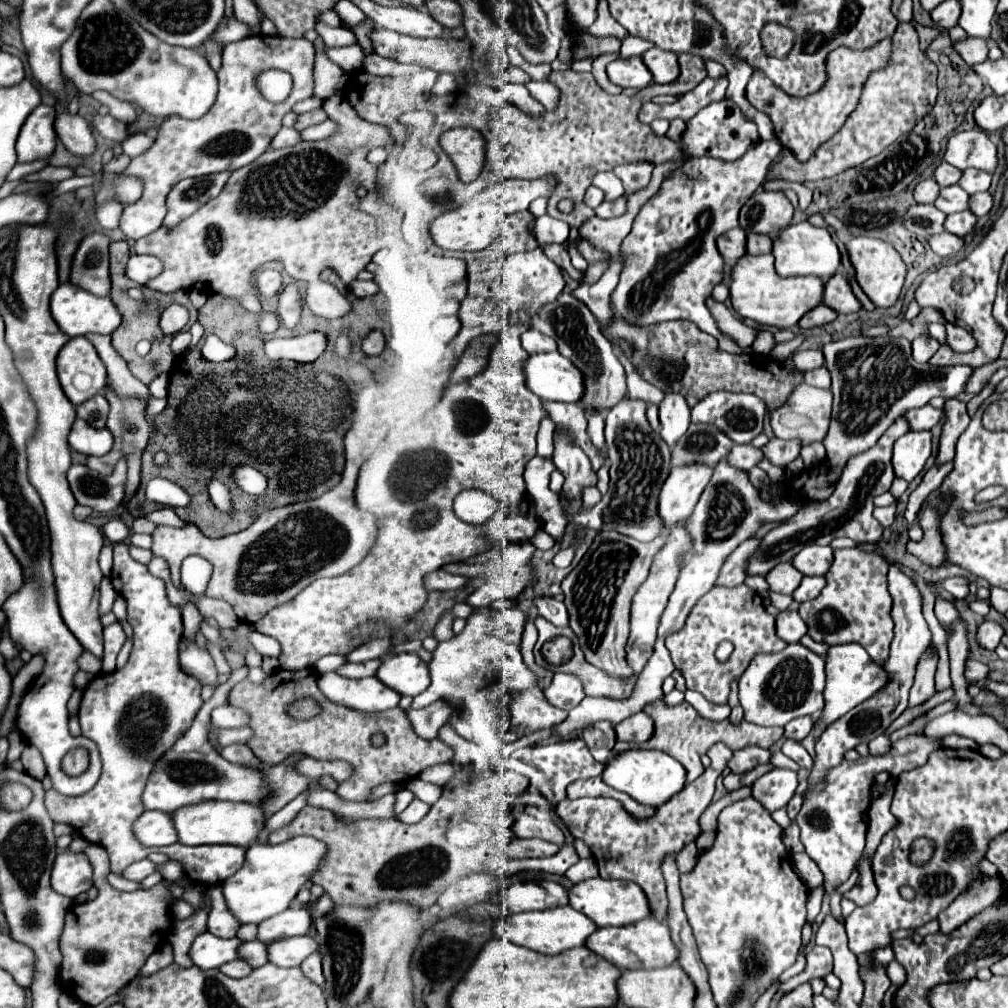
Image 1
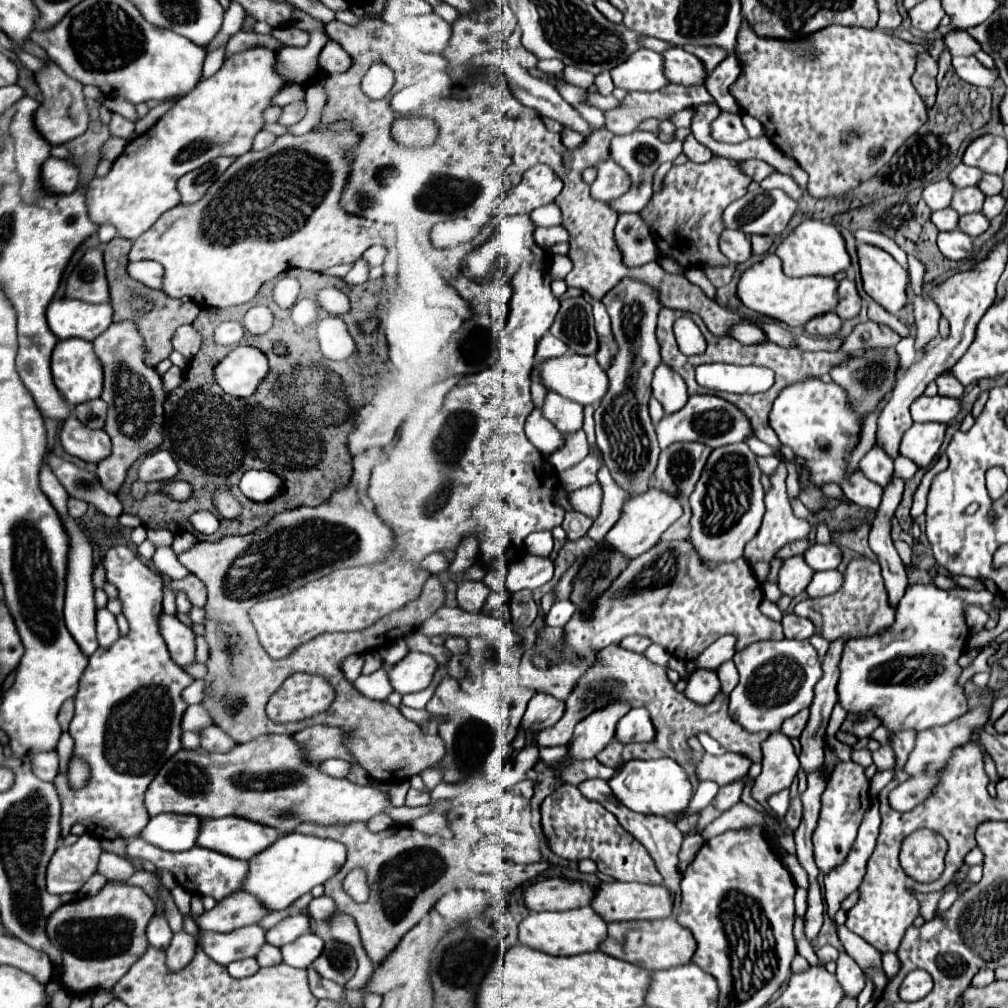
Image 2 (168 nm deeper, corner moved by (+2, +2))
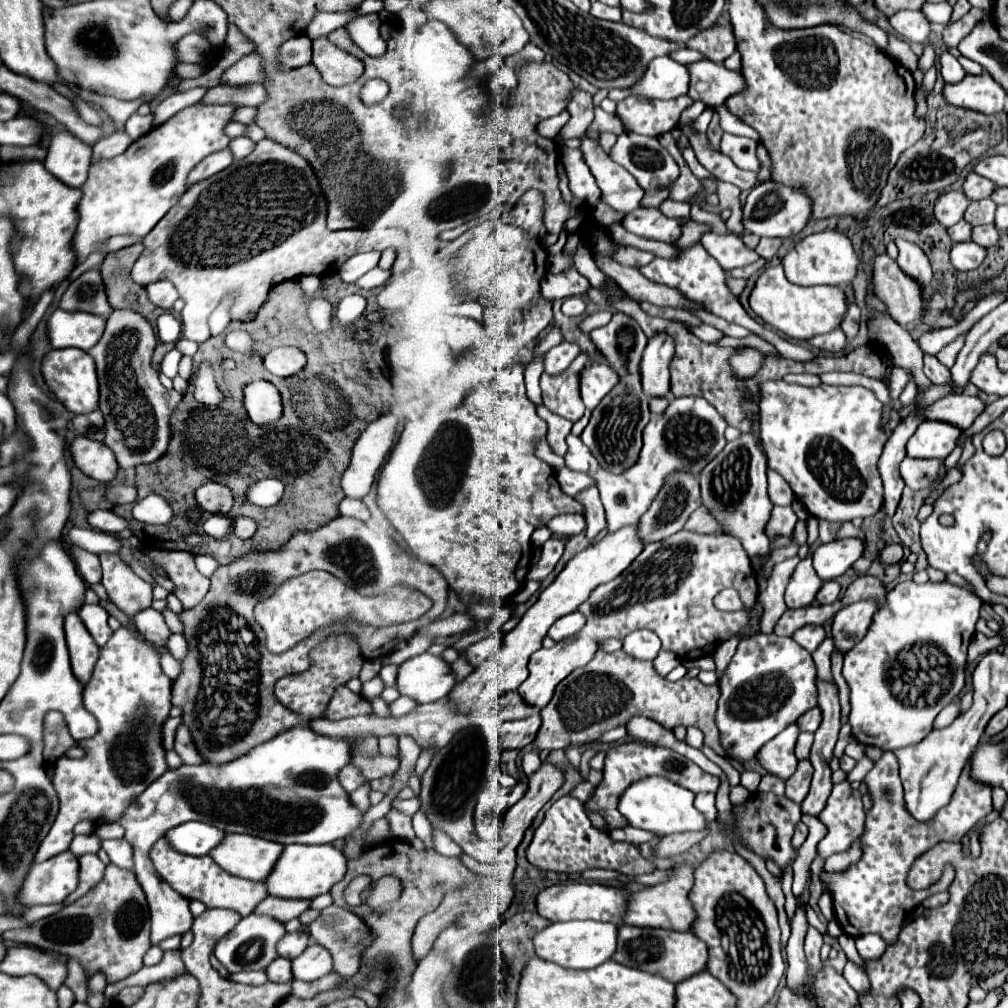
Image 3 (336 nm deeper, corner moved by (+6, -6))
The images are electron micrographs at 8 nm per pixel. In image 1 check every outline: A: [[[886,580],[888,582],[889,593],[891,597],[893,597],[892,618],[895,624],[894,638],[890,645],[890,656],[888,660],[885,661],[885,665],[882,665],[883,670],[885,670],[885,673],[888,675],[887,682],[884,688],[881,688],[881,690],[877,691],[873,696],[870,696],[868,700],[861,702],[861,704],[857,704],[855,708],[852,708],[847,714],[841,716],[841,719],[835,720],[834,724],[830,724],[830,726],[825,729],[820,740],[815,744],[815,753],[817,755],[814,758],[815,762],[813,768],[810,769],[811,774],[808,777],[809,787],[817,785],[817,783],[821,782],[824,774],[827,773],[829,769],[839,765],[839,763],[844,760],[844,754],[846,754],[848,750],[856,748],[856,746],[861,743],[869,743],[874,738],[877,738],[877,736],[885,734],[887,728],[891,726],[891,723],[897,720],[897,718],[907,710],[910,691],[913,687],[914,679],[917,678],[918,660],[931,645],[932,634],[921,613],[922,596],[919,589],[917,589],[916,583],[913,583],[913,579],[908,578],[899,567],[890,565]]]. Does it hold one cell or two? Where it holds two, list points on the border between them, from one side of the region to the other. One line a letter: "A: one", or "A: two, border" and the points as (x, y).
A: one

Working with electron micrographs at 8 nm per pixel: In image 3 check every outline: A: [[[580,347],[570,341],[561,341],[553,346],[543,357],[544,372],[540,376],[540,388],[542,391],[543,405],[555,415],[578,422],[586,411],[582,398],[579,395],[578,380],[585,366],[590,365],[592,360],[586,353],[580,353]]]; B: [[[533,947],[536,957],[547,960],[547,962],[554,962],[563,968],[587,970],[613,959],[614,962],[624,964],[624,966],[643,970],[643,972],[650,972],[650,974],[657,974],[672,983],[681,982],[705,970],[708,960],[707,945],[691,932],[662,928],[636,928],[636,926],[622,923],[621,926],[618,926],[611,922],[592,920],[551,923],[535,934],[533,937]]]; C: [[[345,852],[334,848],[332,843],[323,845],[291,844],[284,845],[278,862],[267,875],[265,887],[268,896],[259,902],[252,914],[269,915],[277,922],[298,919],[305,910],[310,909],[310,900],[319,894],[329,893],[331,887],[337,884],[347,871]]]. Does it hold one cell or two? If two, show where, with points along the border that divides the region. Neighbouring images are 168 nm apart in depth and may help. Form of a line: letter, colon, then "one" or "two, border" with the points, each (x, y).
A: two, border (580, 353), (560, 372), (549, 373), (544, 371)
B: two, border (617, 925), (617, 943), (610, 956), (611, 958)
C: two, border (268, 895), (283, 898), (310, 899)

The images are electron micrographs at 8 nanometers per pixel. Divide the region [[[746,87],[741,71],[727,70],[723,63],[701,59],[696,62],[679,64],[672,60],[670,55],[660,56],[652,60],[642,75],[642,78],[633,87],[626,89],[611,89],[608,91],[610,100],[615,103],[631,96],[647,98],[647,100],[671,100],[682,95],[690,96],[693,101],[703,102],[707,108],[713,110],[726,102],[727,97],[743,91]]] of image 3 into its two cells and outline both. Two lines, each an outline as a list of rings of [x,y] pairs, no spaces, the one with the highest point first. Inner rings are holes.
[[[670,55],[660,56],[652,60],[633,87],[611,89],[608,91],[610,100],[615,103],[631,96],[647,98],[647,100],[671,100],[687,95],[690,85],[690,74],[686,65],[672,60]]]
[[[701,59],[687,63],[690,85],[686,96],[703,102],[713,110],[726,102],[727,97],[746,87],[741,71],[727,70],[723,63]]]

